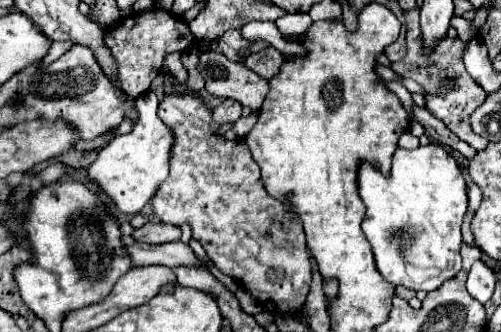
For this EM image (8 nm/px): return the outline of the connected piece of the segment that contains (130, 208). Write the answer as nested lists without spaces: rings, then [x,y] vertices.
[[[153,91],[139,95],[135,99],[135,107],[139,113],[139,123],[135,129],[129,135],[115,137],[99,151],[95,163],[89,167],[89,177],[101,185],[119,211],[129,215],[139,213],[155,195],[155,189],[159,189],[159,185],[167,179],[169,153],[175,143],[173,129],[169,129],[169,125],[165,125],[157,115],[157,95]]]

